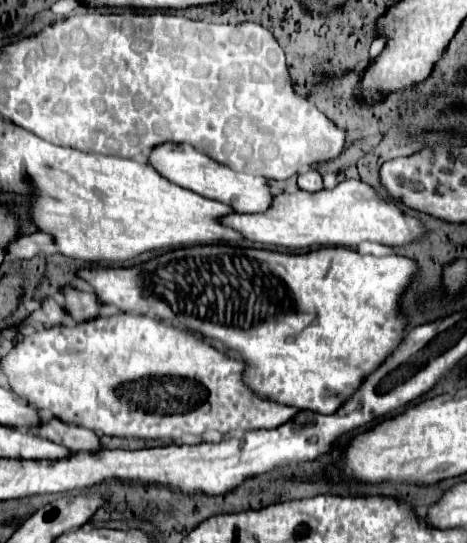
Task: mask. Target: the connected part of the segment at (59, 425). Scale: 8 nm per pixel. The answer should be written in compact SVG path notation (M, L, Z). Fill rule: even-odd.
M48 419L42 429L38 429L40 437L46 437L58 445L66 445L70 451L96 451L100 449L98 435L90 429L76 427L76 425L66 425L60 419Z

